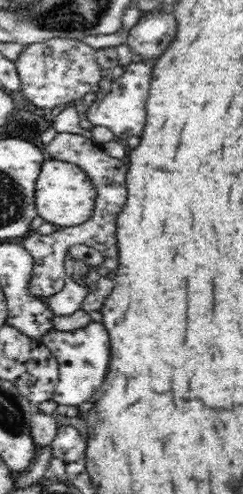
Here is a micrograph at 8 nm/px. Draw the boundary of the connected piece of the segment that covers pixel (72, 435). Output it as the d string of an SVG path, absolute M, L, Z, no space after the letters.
M61 426L51 444L54 456L73 464L83 460L86 450L86 438L73 426Z

